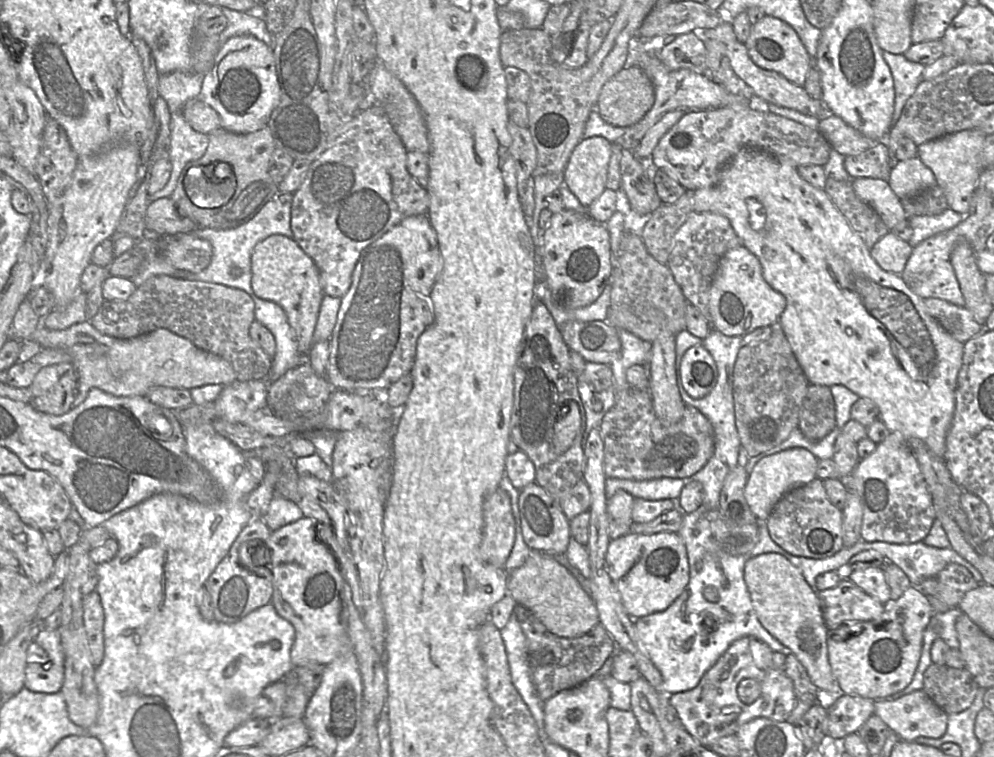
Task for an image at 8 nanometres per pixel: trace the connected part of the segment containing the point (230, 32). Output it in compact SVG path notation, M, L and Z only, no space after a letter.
M220 8L227 18L227 27L218 35L220 46L233 36L252 35L266 43L274 51L276 35L268 31L263 17L250 15L246 11Z

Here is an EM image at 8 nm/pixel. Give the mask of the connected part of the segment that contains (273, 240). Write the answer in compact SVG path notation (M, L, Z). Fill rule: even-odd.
M274 234L266 237L255 245L251 254L251 270L251 287L253 292L259 298L275 302L282 307L296 335L299 351L308 353L313 344L313 332L324 296L319 272L313 260L299 247L293 238Z

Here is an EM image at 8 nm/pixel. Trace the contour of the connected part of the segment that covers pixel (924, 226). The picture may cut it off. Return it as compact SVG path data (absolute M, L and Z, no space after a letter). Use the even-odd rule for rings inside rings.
M946 209L938 215L919 215L909 219L913 228L913 235L908 241L911 247L916 247L929 237L957 226L965 216L952 210Z

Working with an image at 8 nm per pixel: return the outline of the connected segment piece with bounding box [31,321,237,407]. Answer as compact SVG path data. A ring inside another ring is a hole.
M90 321L76 323L65 329L50 329L42 324L33 332L31 339L38 342L42 349L64 349L70 354L71 363L78 375L77 394L73 407L85 401L92 388L98 388L114 396L131 397L146 396L148 390L155 386L190 390L206 384L226 386L237 380L232 365L226 359L197 347L187 338L166 328L158 328L133 338L120 339L99 332Z

